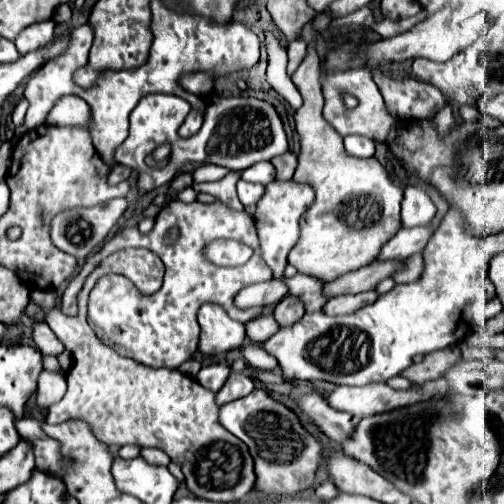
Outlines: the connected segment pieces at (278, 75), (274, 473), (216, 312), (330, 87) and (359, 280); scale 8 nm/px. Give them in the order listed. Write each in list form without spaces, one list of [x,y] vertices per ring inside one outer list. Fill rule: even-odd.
[[[264,30],[266,36],[266,52],[268,52],[268,82],[270,86],[284,98],[288,104],[298,110],[302,106],[302,96],[298,94],[298,88],[294,88],[294,82],[286,74],[286,48],[276,40],[276,36],[268,30]]]
[[[254,388],[246,398],[234,400],[220,408],[220,422],[226,430],[238,436],[254,458],[256,490],[276,496],[296,496],[314,484],[318,466],[324,462],[322,444],[300,422],[300,418],[274,400],[268,392]],[[278,472],[290,472],[290,476],[278,476]]]
[[[204,304],[198,312],[198,324],[202,330],[198,350],[206,358],[236,350],[246,338],[244,324],[234,322],[218,304]]]
[[[346,70],[346,72],[336,72],[330,74],[326,78],[322,78],[322,92],[324,92],[324,118],[328,120],[330,126],[334,126],[338,130],[340,136],[348,136],[348,134],[360,134],[360,136],[370,136],[372,140],[384,142],[384,138],[388,136],[394,118],[386,112],[384,108],[384,100],[382,94],[378,92],[378,86],[374,84],[372,76],[366,70]],[[344,94],[352,94],[358,100],[358,106],[348,110],[342,102]]]
[[[374,262],[368,264],[360,270],[348,272],[332,282],[326,282],[322,286],[322,294],[326,298],[334,298],[334,296],[342,296],[342,294],[358,294],[364,290],[374,290],[374,286],[384,280],[386,276],[390,276],[392,272],[396,272],[402,266],[402,262]]]

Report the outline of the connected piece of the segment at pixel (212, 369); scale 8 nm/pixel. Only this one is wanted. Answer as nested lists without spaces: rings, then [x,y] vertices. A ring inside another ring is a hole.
[[[210,364],[210,366],[202,366],[202,370],[198,372],[196,380],[204,388],[208,388],[212,392],[218,392],[224,386],[228,374],[230,374],[230,368],[226,364]]]

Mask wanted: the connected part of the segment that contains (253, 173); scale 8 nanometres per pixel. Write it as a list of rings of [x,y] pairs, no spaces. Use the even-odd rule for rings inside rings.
[[[270,162],[254,164],[254,168],[246,168],[242,172],[242,180],[246,182],[258,182],[258,184],[270,184],[276,178],[276,170]]]

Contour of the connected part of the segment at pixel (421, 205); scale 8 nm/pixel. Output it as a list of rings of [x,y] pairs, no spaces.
[[[408,186],[404,190],[402,200],[402,228],[426,226],[436,214],[436,206],[430,196],[416,186]]]

